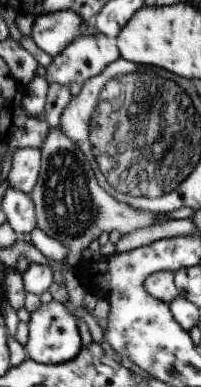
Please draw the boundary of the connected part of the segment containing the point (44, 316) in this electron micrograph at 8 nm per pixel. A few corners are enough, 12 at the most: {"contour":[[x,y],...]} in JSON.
{"contour":[[50,299],[29,315],[27,358],[71,360],[82,345],[75,317]]}

